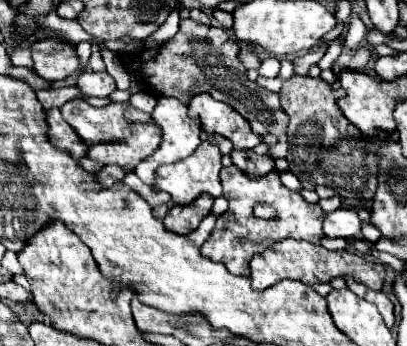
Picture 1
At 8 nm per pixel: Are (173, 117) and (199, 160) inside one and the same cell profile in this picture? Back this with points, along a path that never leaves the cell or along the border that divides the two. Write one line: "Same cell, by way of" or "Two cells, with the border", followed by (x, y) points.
Two cells, with the border (153, 186), (155, 172), (160, 165), (175, 163), (189, 157), (201, 142)

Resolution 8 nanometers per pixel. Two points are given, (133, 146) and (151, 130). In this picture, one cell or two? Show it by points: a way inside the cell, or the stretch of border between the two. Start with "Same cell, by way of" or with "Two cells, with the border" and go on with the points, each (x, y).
Same cell, by way of (142, 140)

